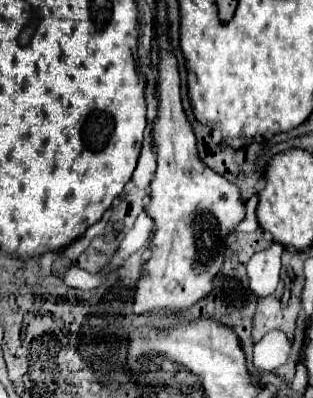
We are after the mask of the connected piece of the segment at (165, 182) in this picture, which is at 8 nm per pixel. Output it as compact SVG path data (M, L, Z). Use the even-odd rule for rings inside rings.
M164 43L164 51L158 51L158 91L160 91L160 95L158 95L160 105L158 105L158 117L154 121L158 169L150 183L152 201L146 207L146 213L156 221L156 231L152 235L152 243L156 245L156 249L144 265L144 273L142 273L142 279L140 279L136 295L134 295L134 313L146 313L146 311L156 311L156 309L180 311L180 309L194 305L204 295L208 295L212 291L212 279L220 271L222 261L224 261L226 235L232 229L236 229L236 225L244 219L244 201L238 193L238 187L232 185L230 181L226 181L216 171L212 171L198 157L196 137L194 137L192 125L186 121L186 113L184 113L182 101L180 101L178 65L172 55L170 43Z

